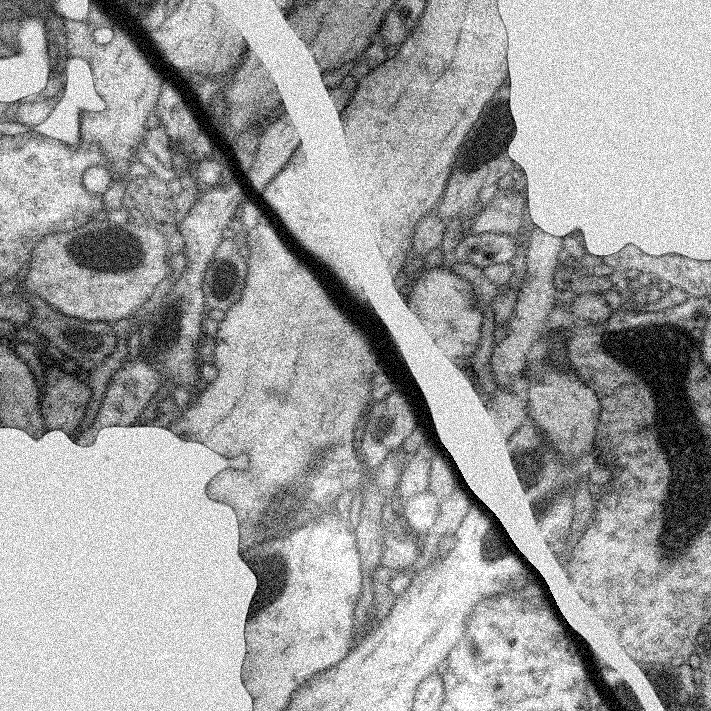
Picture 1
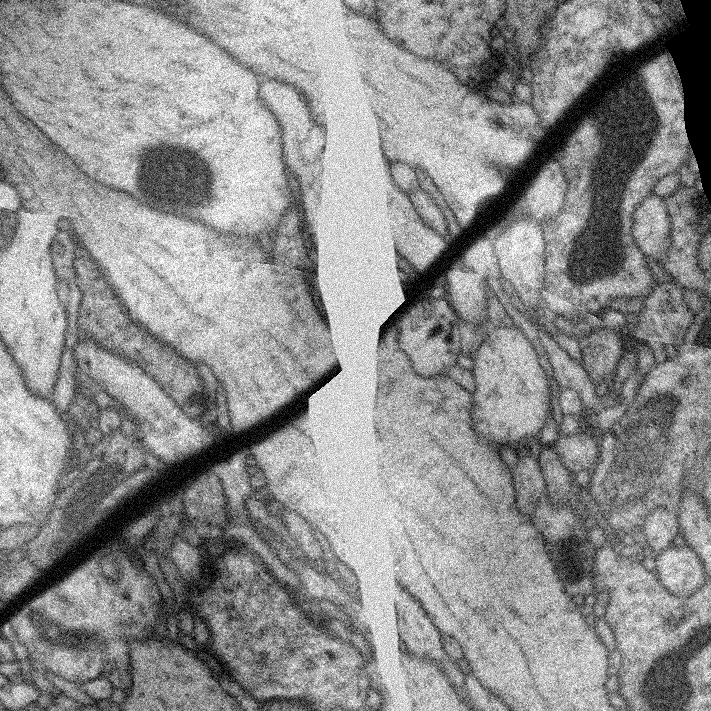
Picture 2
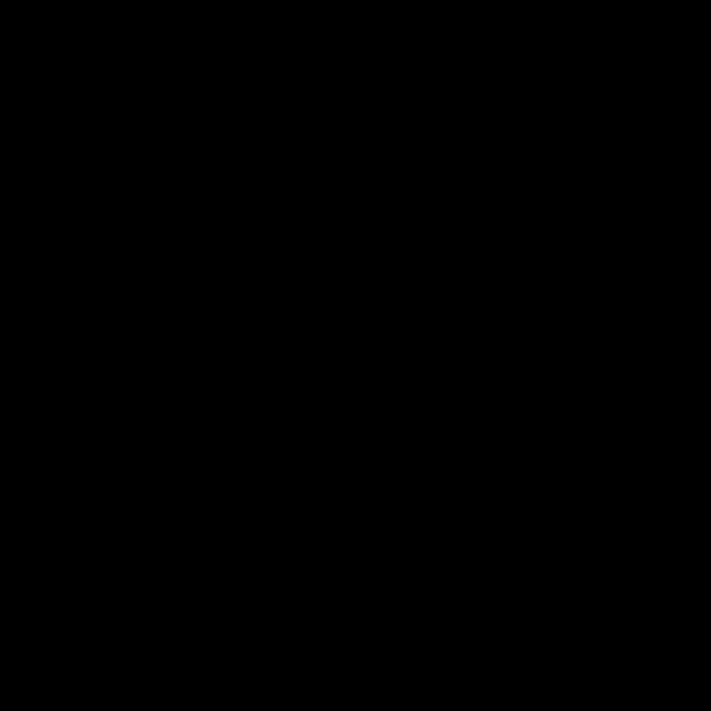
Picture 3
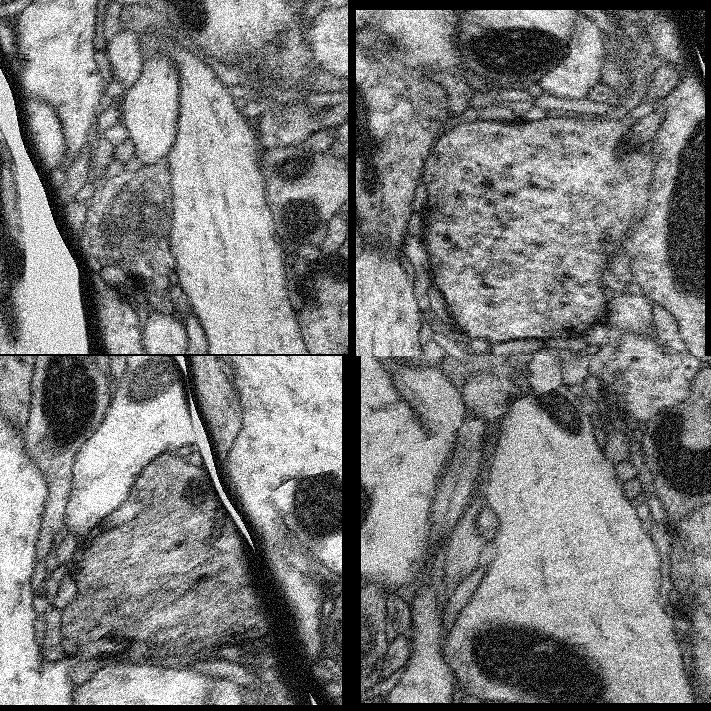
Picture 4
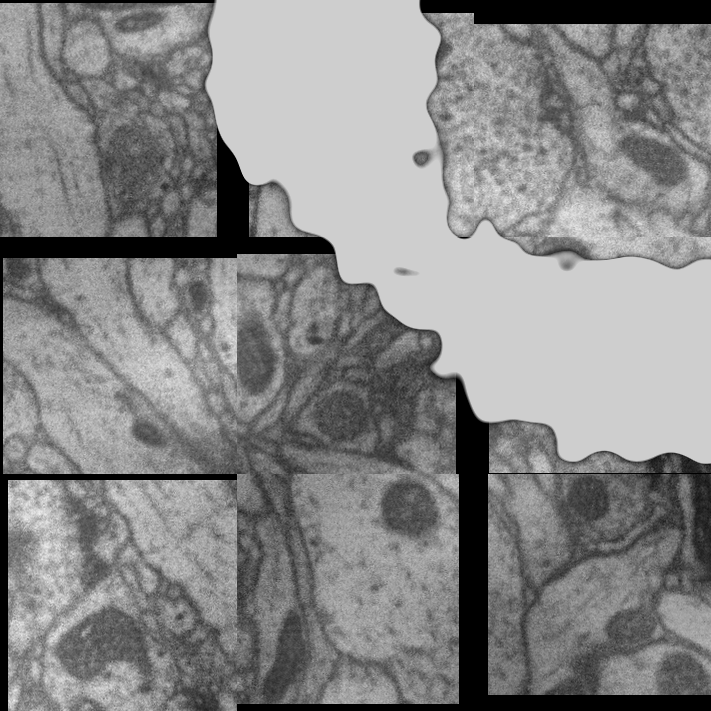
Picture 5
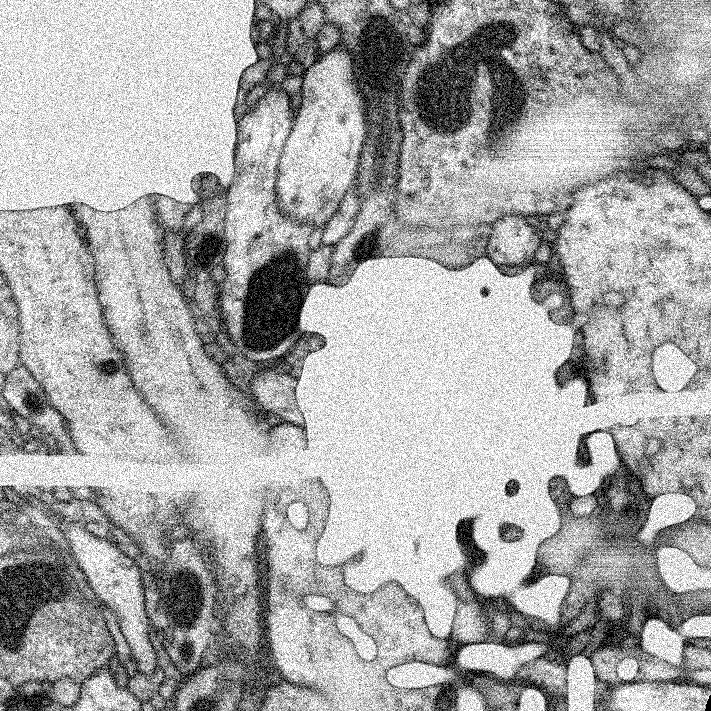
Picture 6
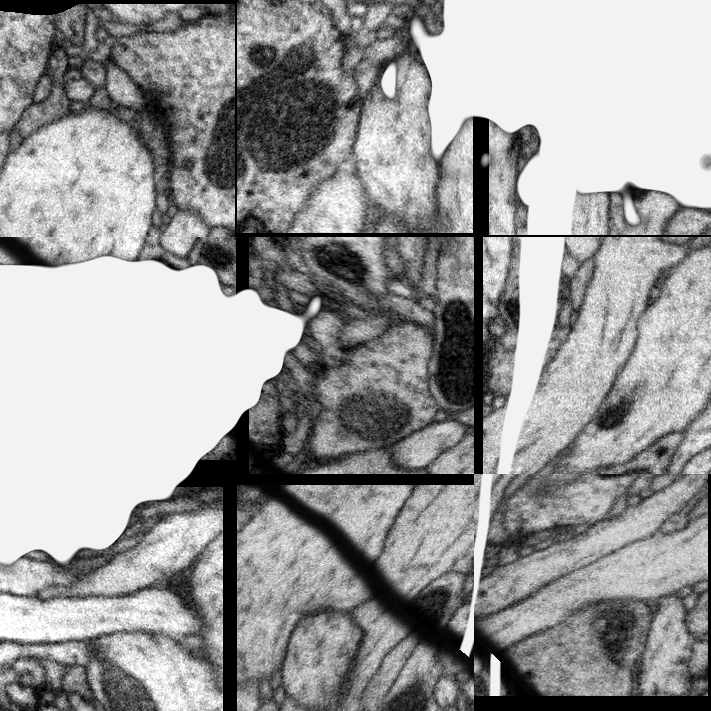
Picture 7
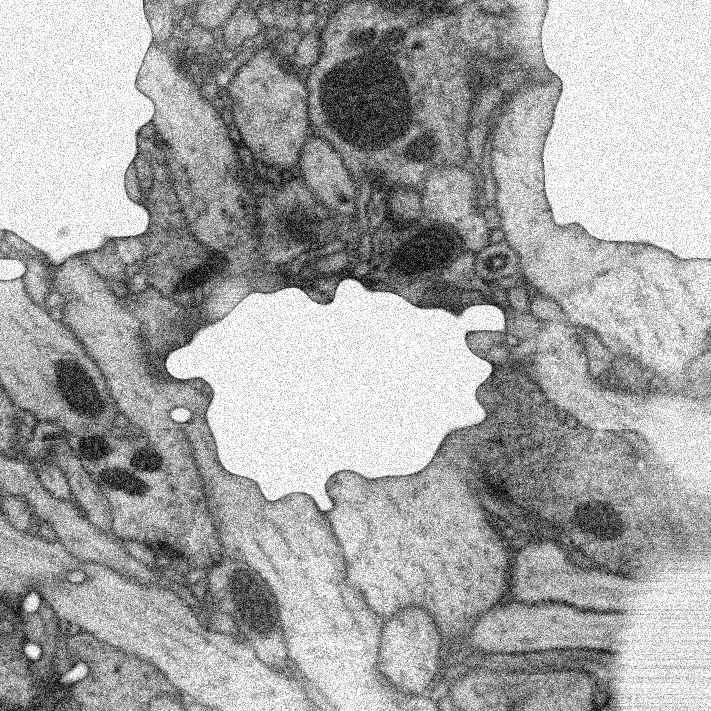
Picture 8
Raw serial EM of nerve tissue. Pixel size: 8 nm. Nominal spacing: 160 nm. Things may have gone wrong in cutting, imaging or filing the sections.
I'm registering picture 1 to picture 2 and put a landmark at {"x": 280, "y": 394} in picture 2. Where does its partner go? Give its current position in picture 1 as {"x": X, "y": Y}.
{"x": 280, "y": 355}

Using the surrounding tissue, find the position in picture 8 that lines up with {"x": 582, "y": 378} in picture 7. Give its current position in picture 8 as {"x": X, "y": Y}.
{"x": 131, "y": 367}

